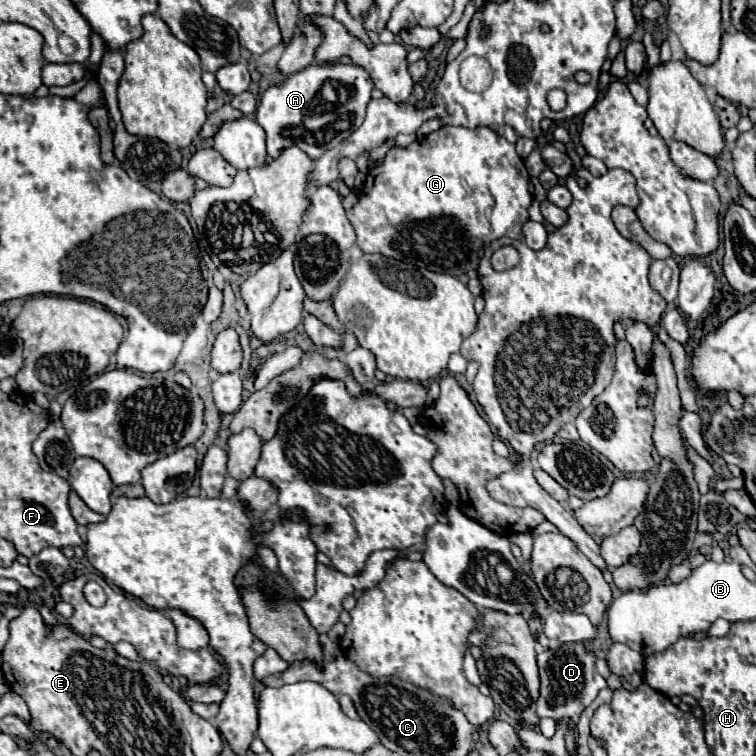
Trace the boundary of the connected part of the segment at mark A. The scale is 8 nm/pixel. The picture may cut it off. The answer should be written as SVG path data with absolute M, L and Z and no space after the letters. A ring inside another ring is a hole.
M310 65L288 79L284 79L278 85L272 85L266 89L260 97L260 105L256 109L256 121L262 125L262 129L268 135L266 147L268 147L268 157L276 159L286 147L298 145L312 161L320 159L328 149L336 147L340 141L348 139L354 129L362 125L362 119L366 117L366 105L370 101L374 83L368 77L364 67L358 65ZM326 81L338 81L342 85L354 87L350 99L344 105L336 105L332 111L318 109L316 99L320 99L322 85ZM302 127L302 129L296 129Z

